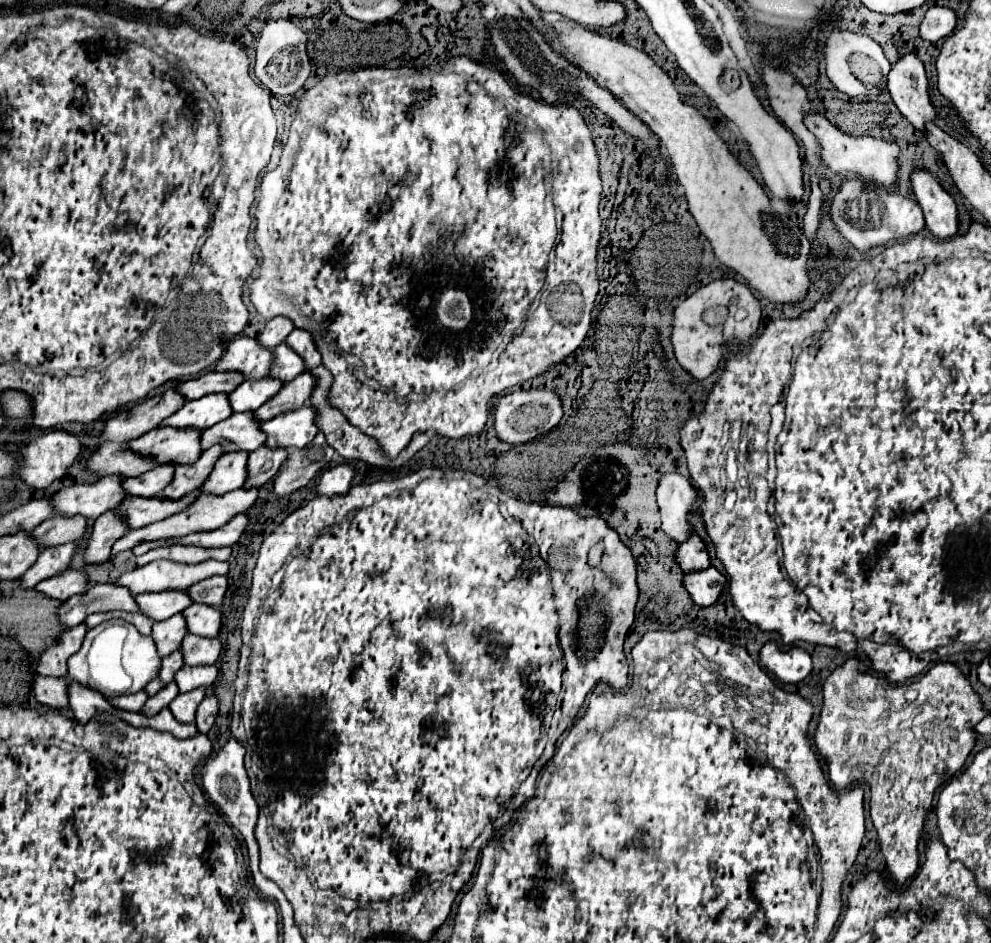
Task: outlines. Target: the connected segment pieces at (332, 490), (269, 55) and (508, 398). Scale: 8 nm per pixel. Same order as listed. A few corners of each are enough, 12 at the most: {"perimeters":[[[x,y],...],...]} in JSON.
{"perimeters":[[[355,466],[327,468],[317,492],[323,496],[349,492]],[[291,20],[265,26],[255,76],[271,94],[309,78],[307,36]],[[517,390],[493,404],[497,438],[523,444],[563,416],[559,396]]]}

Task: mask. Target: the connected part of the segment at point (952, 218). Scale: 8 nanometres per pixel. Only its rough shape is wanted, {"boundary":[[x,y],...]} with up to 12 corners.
{"boundary":[[927,170],[911,186],[939,240],[959,232],[957,204]]}

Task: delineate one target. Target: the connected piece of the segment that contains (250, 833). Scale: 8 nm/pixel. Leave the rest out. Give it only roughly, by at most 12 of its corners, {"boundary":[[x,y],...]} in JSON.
{"boundary":[[231,738],[203,766],[209,800],[241,832],[261,894],[281,916],[291,904],[259,872],[257,802],[245,772],[245,748]]}

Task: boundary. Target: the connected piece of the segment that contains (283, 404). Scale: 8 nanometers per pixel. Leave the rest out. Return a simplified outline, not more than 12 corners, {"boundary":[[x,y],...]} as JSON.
{"boundary":[[311,372],[285,382],[261,408],[265,422],[305,406],[317,380]]}

